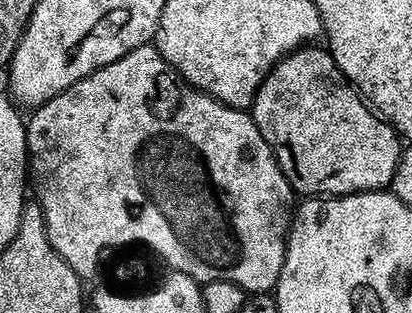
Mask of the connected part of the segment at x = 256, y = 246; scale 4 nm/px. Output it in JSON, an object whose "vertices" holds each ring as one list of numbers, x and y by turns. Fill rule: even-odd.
{"vertices":[[153,44,140,47,136,51,132,51,124,59,120,59,116,63,112,63,108,67,104,67,100,71,96,71,88,79,84,79,80,83,76,83,76,87,72,87,66,93,62,93,56,99,52,99,44,107,33,110,32,116,29,118,26,127,26,147,28,150,28,169,34,177,38,180,38,196,36,201,41,205,44,213,44,219,47,223,47,239,50,241,52,247,58,252,64,259,64,263,68,263,68,267,72,267,72,271,76,271,76,275,82,278,83,282,90,283,90,280,98,273,98,264,102,261,102,252,105,249,110,249,113,245,132,245,128,247,134,247,138,245,147,245,147,250,153,251,159,258,161,256,168,264,171,265,170,269,179,273,187,273,188,276,194,278,199,283,205,283,208,281,231,281,236,283,241,289,246,290,247,294,257,293,269,293,273,294,278,288,278,280,280,275,284,271,284,263,286,262,286,247,290,240,290,230,292,228,292,222,296,216,296,190,293,185,290,184,289,179,284,175,284,171,279,167,278,161,274,157,272,147,264,139,264,135,258,130,258,125,254,122,253,116,249,112,234,109,231,105,226,105,223,101,218,101,214,97,209,97,208,94,203,93,194,88,193,85,183,81,182,76,175,71,164,58,161,53]]}

